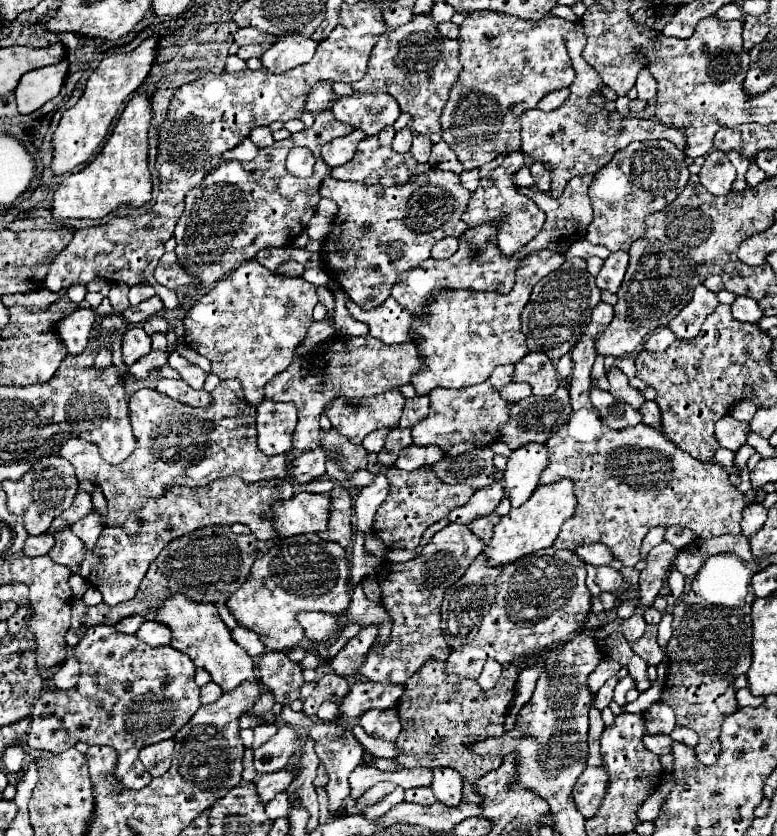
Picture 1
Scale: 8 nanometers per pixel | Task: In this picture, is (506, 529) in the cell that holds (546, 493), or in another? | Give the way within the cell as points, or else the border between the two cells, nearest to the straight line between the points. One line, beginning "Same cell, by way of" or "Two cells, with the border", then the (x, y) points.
Same cell, by way of (532, 520)

